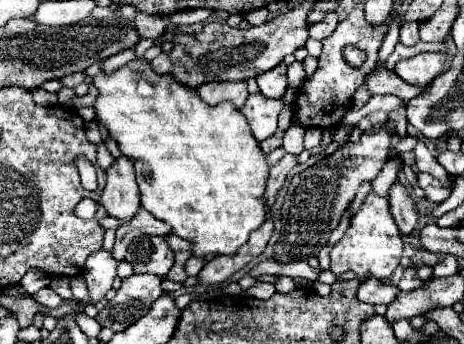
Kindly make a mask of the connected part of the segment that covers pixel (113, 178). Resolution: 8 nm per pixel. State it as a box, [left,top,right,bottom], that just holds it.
[102,157,140,225]

